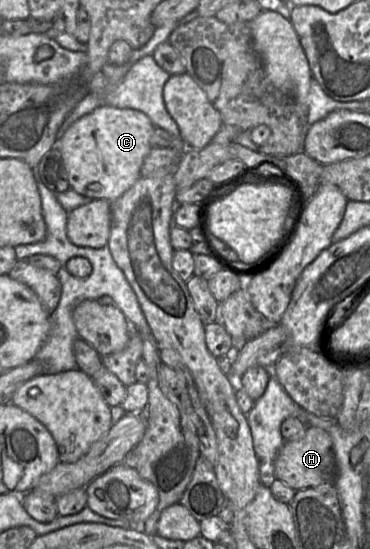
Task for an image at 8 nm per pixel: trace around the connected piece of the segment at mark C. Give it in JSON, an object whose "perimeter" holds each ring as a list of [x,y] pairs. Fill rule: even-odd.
{"perimeter":[[[108,105],[75,121],[54,146],[62,155],[70,188],[92,200],[113,202],[121,197],[140,178],[142,164],[152,149],[150,138],[154,128],[143,112]]]}

